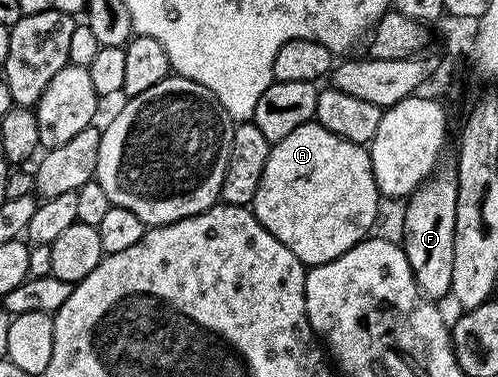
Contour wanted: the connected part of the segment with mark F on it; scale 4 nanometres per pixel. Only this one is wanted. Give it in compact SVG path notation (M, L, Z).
M438 166L437 170L408 196L405 220L401 223L399 242L413 270L415 281L429 299L441 301L451 292L451 269L454 264L455 207L457 195L456 166Z

